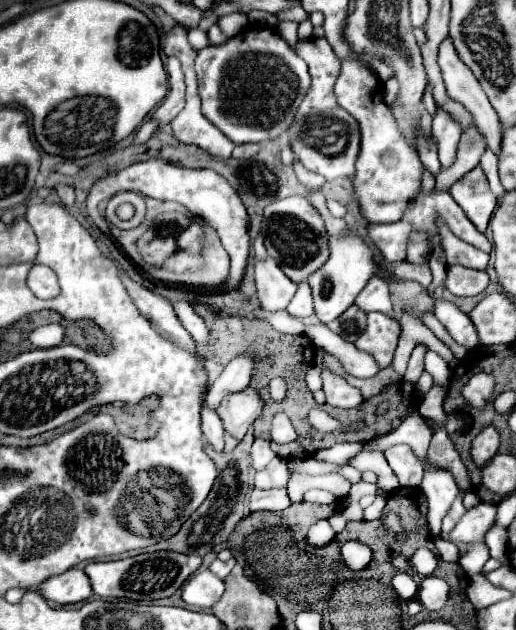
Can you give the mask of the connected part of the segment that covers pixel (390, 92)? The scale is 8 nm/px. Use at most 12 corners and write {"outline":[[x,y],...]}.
{"outline":[[389,79],[384,86],[385,102],[392,105],[399,92],[396,79]]}

